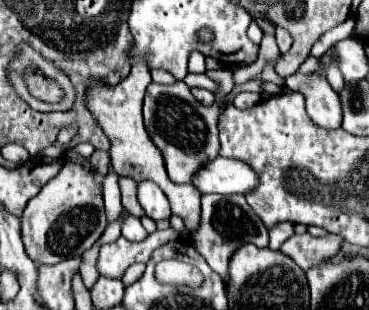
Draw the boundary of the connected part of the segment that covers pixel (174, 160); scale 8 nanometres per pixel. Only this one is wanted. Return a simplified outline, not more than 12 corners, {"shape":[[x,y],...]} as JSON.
{"shape":[[183,80],[149,84],[143,118],[169,178],[217,156],[223,102],[195,102]]}

